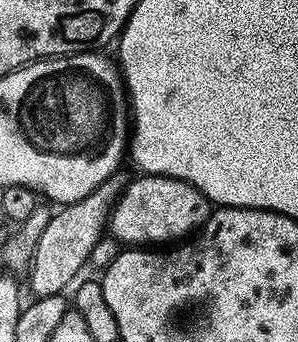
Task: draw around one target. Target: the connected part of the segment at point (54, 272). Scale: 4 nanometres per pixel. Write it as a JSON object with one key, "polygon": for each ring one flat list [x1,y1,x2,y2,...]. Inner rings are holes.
{"polygon":[[123,171,115,172,110,178,106,178,106,182,102,182,102,186,86,194,86,198,57,207,53,211,46,230,42,231,42,236,33,250,31,265,26,272,33,297,61,295,65,291,63,288,77,279,76,271,89,263,91,251,105,235,109,211,130,181,129,177,124,175]]}

